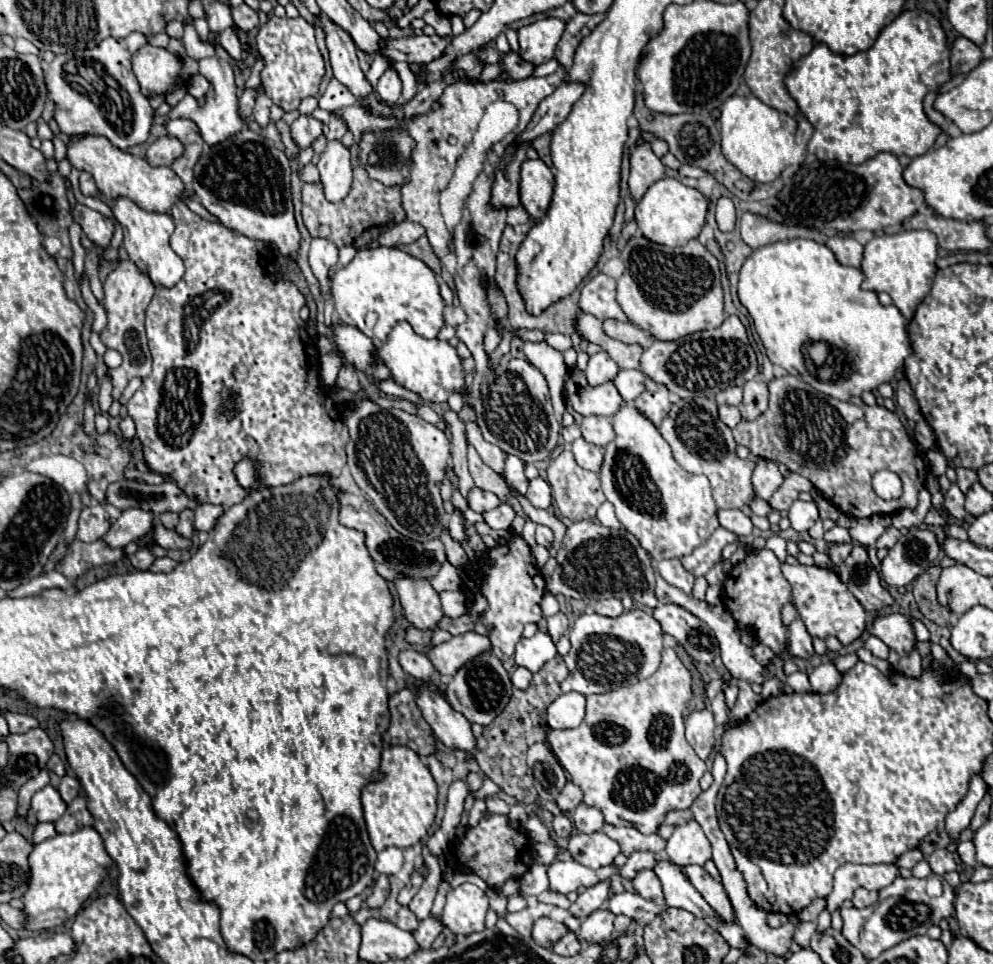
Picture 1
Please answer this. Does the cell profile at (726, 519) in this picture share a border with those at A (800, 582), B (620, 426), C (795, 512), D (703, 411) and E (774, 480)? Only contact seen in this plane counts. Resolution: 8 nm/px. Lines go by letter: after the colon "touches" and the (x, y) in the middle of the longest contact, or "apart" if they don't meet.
A: apart
B: touches (717, 518)
C: apart
D: touches (729, 508)
E: apart

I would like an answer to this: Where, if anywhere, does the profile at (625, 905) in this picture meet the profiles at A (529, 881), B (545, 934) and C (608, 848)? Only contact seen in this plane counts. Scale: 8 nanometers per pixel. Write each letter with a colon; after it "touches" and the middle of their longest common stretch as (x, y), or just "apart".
A: apart
B: apart
C: apart

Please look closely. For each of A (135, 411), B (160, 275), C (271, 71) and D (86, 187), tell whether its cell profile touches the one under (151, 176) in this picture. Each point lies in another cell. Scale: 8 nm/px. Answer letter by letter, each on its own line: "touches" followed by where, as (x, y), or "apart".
A: touches (174, 203)
B: touches (138, 205)
C: apart
D: touches (93, 179)

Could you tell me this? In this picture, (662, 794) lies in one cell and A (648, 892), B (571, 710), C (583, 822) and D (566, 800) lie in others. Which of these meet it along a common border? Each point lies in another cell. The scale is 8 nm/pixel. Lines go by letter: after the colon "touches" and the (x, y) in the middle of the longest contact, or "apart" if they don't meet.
A: apart
B: touches (578, 725)
C: touches (596, 808)
D: touches (578, 786)

